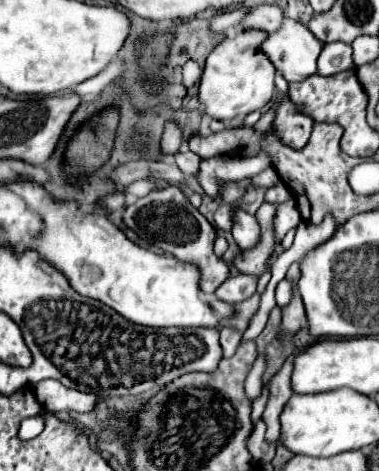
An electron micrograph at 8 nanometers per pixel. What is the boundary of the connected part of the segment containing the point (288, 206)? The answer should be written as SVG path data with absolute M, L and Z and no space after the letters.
M290 199L290 201L286 201L286 203L282 203L282 205L278 207L278 213L276 213L276 219L274 219L278 247L276 247L274 251L273 258L278 257L280 253L282 253L282 245L280 245L282 237L284 237L292 227L296 227L300 221L302 221L302 217L300 217L300 213L298 213L298 207L296 207L296 201L294 201L294 199Z

